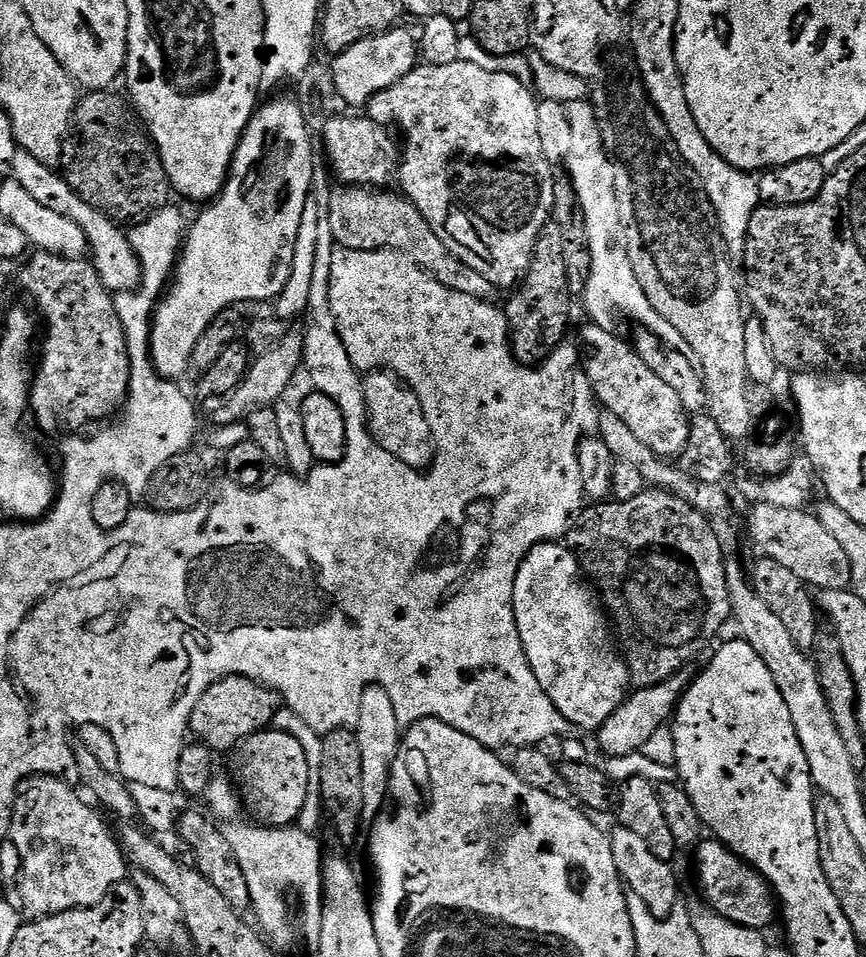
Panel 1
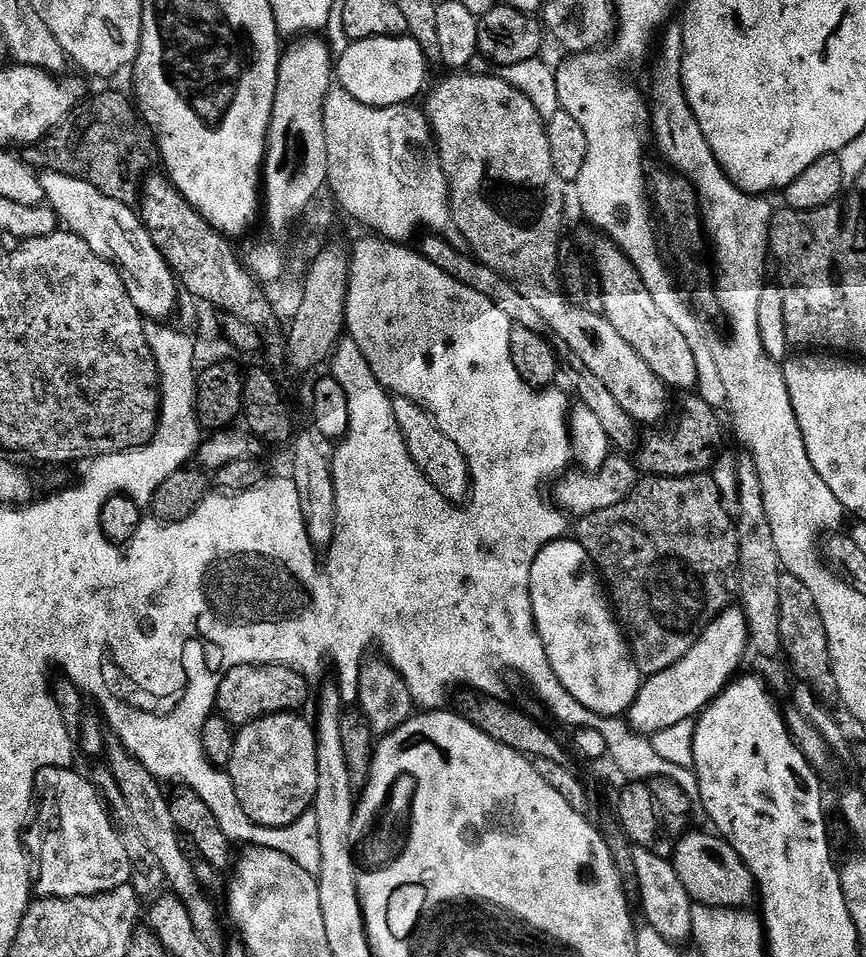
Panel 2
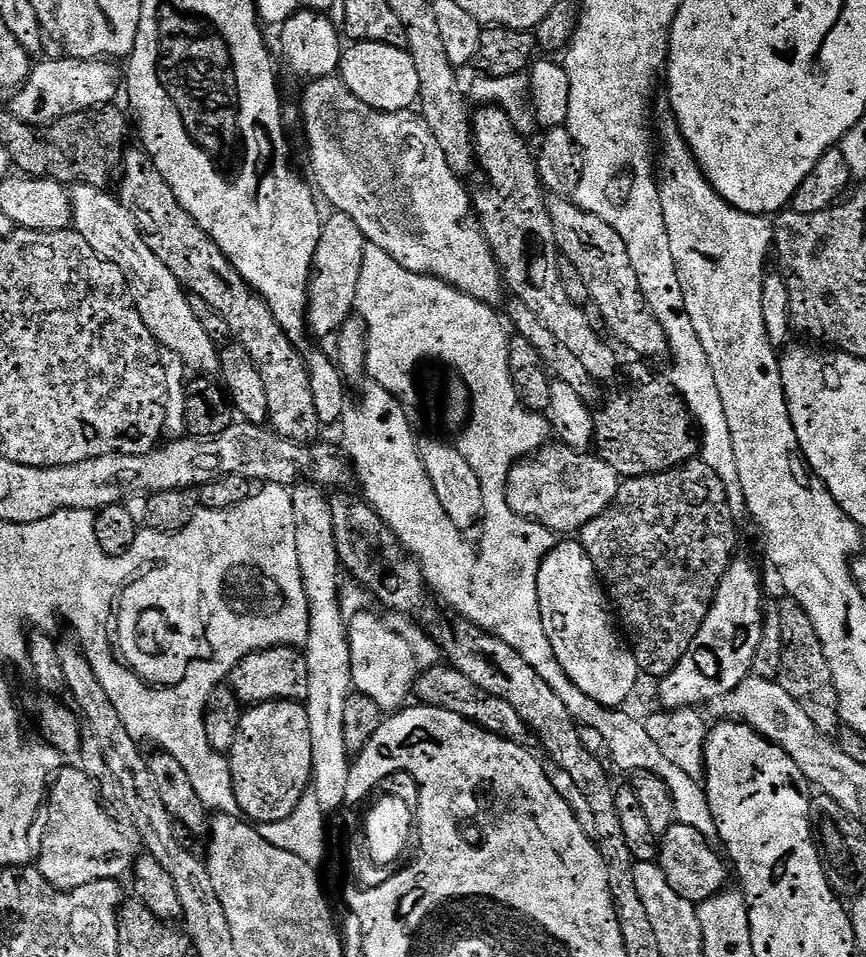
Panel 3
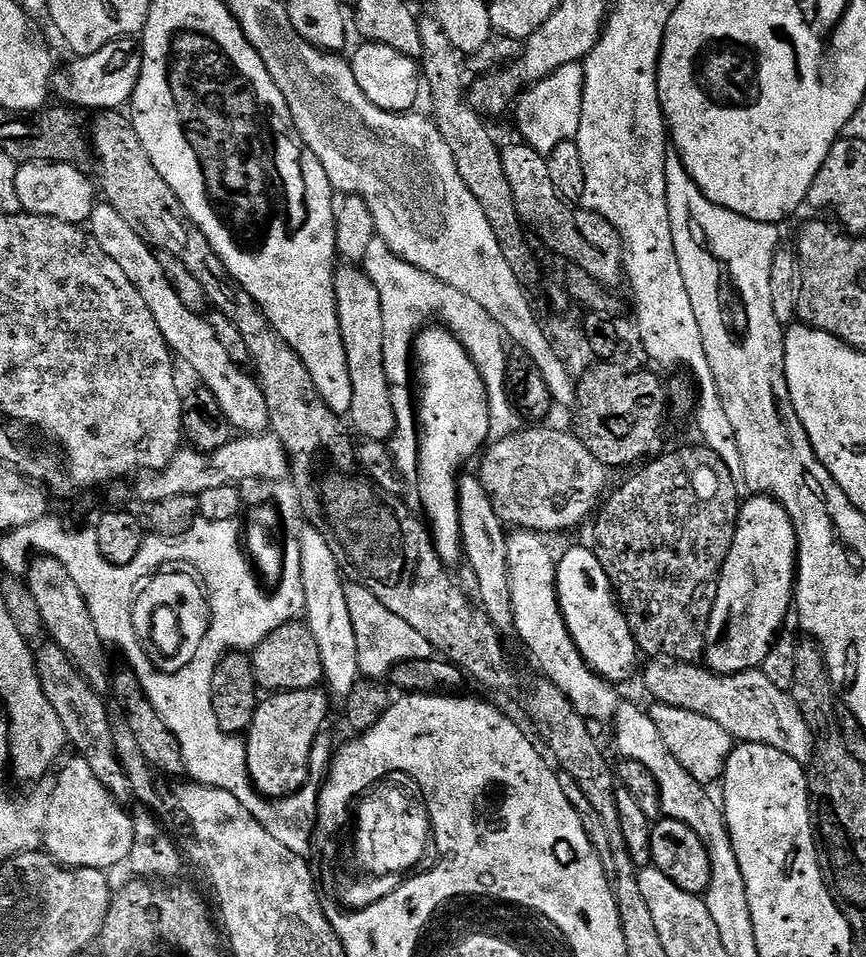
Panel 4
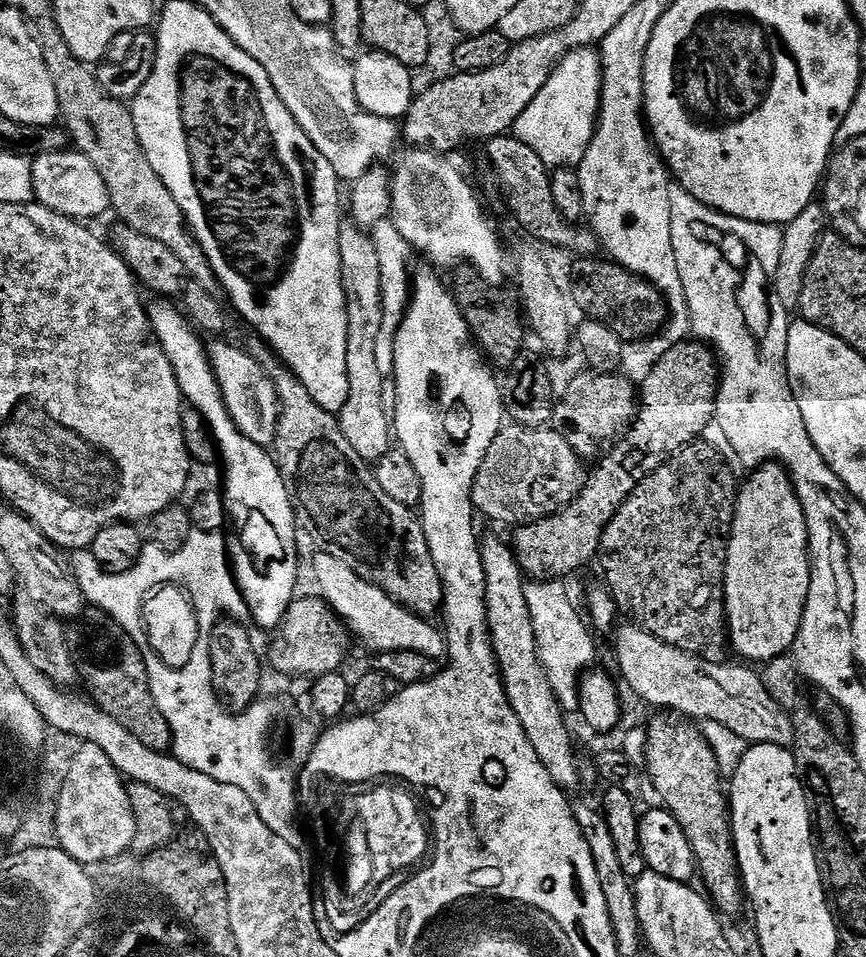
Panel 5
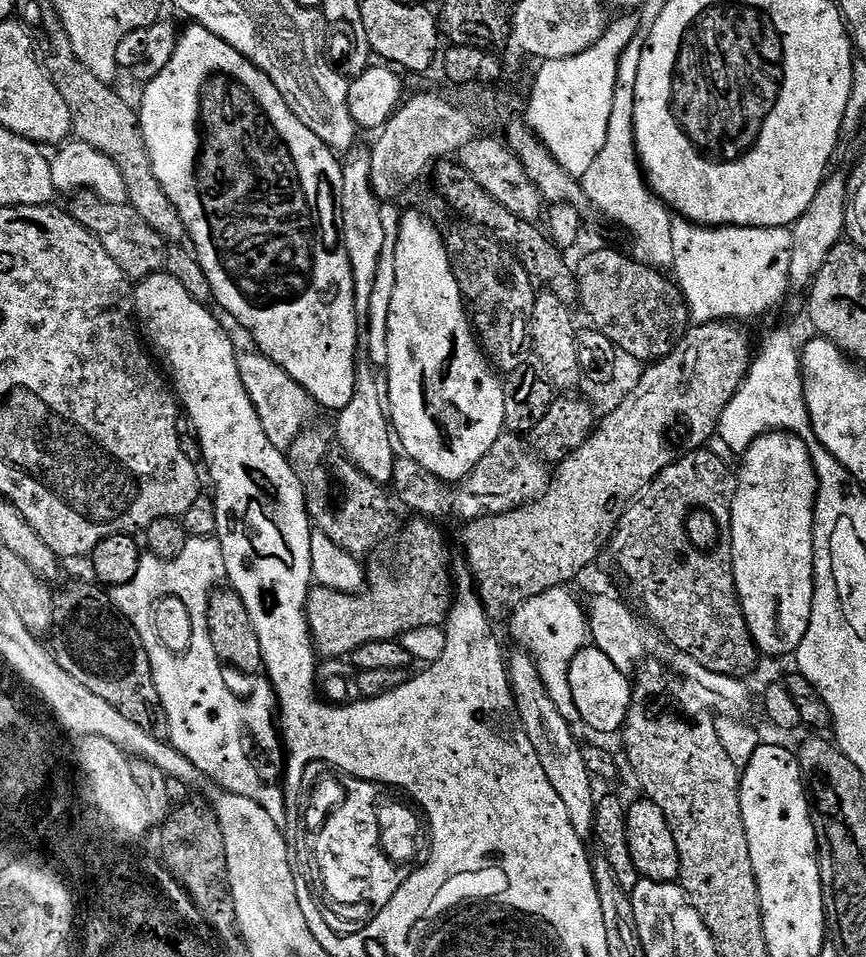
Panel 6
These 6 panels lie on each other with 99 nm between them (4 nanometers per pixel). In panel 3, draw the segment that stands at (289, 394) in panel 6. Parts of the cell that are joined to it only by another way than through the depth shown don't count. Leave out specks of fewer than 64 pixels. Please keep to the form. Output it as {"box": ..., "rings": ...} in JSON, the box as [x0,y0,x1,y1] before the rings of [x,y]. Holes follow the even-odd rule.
{"box":[71,184,219,373],"rings":[[[77,184],[71,189],[73,229],[82,234],[82,238],[102,259],[109,260],[124,271],[130,299],[161,349],[168,351],[169,348],[186,367],[196,371],[193,373],[219,373],[217,341],[212,340],[202,330],[198,318],[194,318],[189,293],[181,288],[178,278],[170,274],[170,266],[166,266],[166,262],[150,250],[134,213],[113,193],[110,195],[107,192],[107,189],[89,184]]]}

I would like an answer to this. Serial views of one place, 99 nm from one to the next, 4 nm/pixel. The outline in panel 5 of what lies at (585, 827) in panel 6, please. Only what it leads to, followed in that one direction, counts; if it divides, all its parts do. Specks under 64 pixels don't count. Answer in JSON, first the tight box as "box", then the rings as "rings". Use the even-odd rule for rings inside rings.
{"box":[480,535,580,794],"rings":[[[485,535],[481,539],[480,553],[482,554],[483,570],[486,572],[488,631],[491,634],[492,649],[495,651],[500,676],[503,678],[507,700],[516,715],[518,715],[518,720],[522,722],[526,736],[530,739],[531,746],[537,751],[538,758],[546,766],[546,774],[550,774],[552,781],[559,788],[563,788],[565,793],[572,794],[572,791],[580,784],[580,768],[576,765],[574,756],[574,739],[566,730],[565,713],[557,701],[553,687],[550,686],[549,676],[546,674],[541,664],[540,656],[537,654],[537,640],[534,638],[533,619],[530,618],[529,604],[526,602],[524,592],[526,578],[516,560],[515,551],[509,546],[509,543],[507,546],[502,539]]]}

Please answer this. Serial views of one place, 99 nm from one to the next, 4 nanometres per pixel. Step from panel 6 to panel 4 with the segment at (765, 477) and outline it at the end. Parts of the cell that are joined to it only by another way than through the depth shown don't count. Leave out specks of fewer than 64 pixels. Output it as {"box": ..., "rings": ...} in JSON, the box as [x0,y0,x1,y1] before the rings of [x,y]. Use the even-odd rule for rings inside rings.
{"box":[703,494,796,676],"rings":[[[752,494],[741,503],[740,517],[736,520],[734,542],[718,582],[718,598],[708,619],[708,634],[704,638],[703,663],[717,676],[733,676],[739,672],[759,669],[784,627],[784,619],[794,608],[796,590],[796,531],[790,516],[773,496]]]}

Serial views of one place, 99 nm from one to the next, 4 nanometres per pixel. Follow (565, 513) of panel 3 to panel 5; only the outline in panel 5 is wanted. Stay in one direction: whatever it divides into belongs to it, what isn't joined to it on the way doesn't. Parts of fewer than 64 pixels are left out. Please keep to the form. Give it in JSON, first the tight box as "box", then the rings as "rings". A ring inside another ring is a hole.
{"box":[473,425,587,528],"rings":[[[505,425],[490,444],[475,476],[473,509],[510,528],[544,520],[576,500],[587,480],[582,464],[583,459],[555,429]]]}

